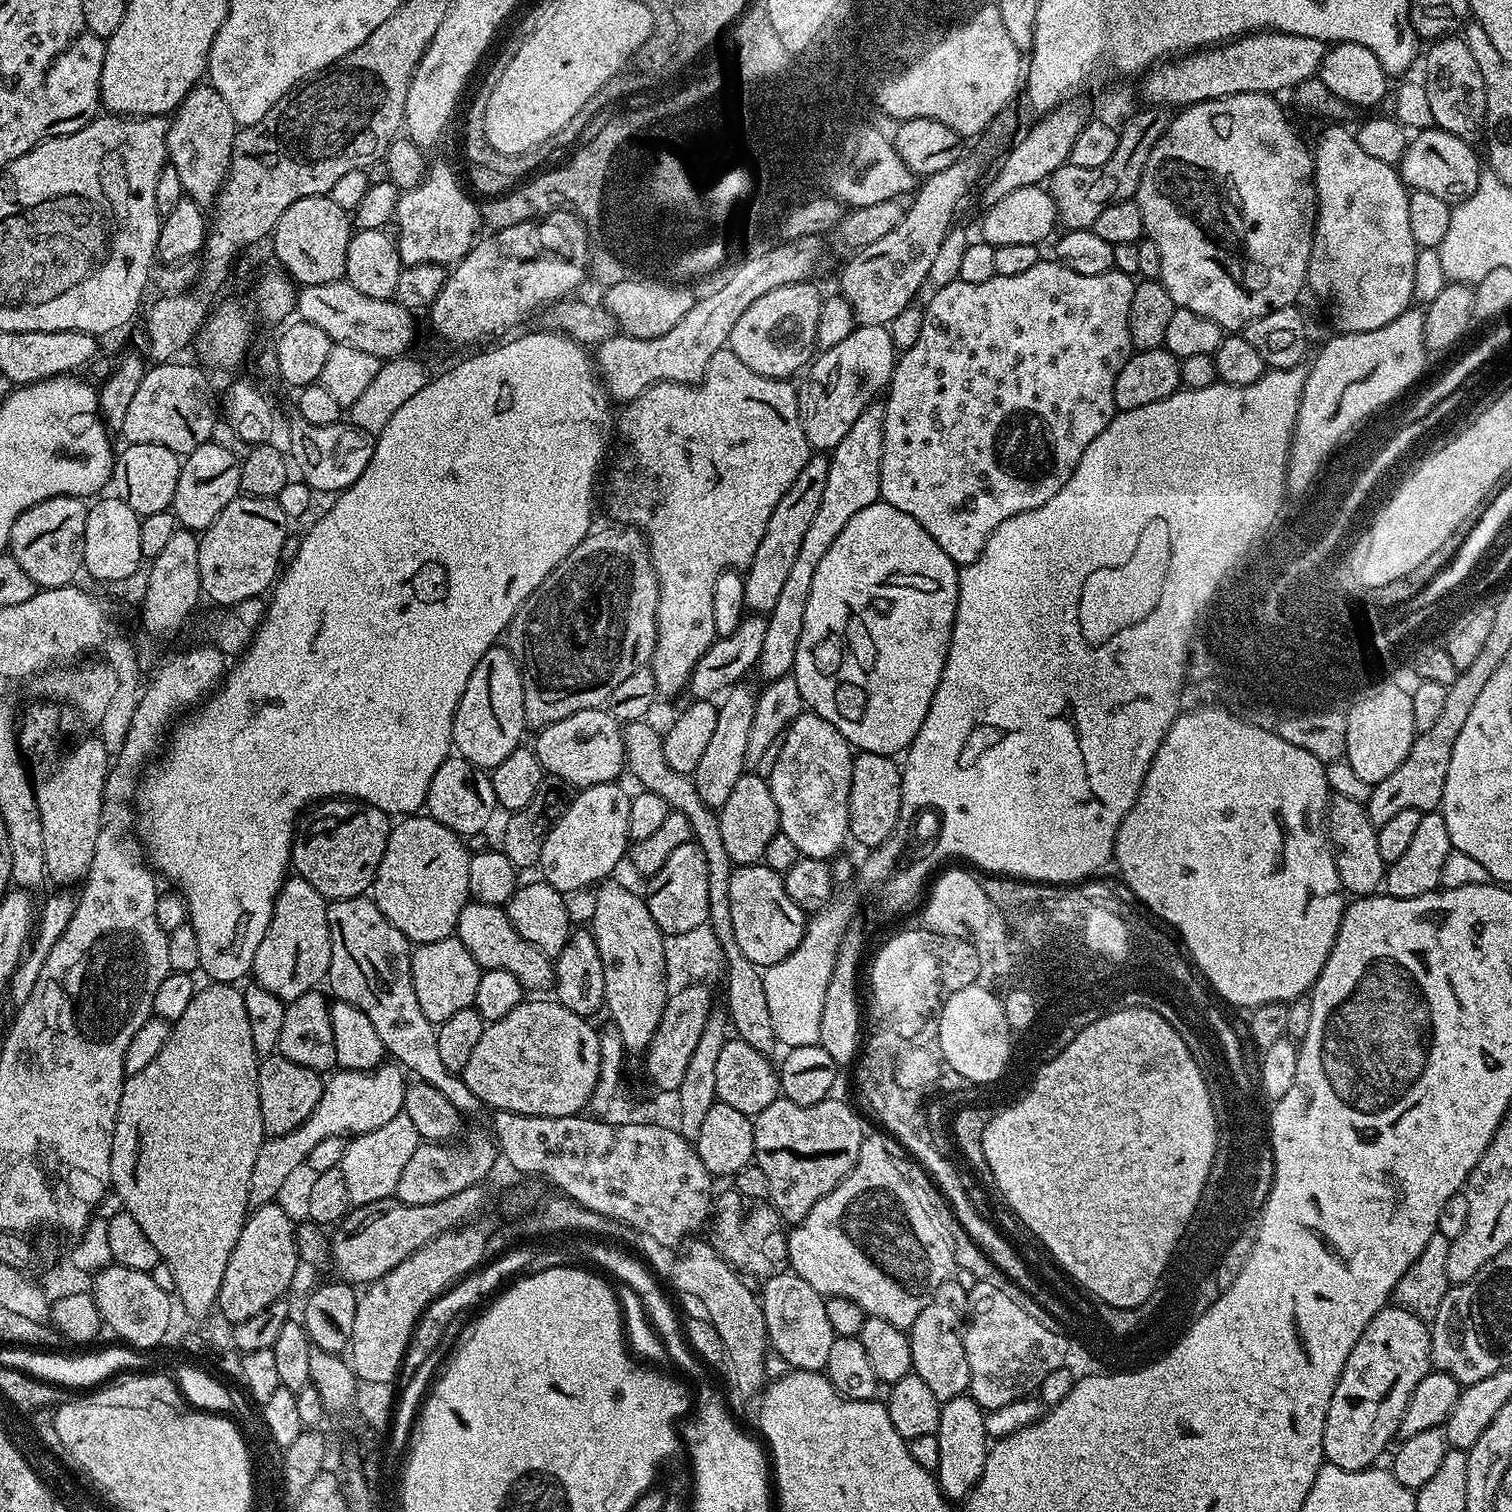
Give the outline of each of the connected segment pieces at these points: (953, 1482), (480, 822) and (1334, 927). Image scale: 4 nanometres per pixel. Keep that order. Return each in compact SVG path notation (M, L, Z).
M965 1394L940 1405L940 1421L934 1437L936 1468L934 1475L940 1491L952 1502L960 1502L982 1478L990 1447L990 1437L984 1421L985 1409L976 1405L971 1395Z
M458 754L449 755L442 766L438 766L438 774L434 774L430 782L426 812L461 838L483 833L492 815L498 812L491 775L485 769L474 767Z
M1224 706L1200 707L1204 708L1181 711L1170 726L1166 738L1162 738L1158 754L1154 754L1150 762L1150 770L1142 782L1138 798L1126 814L1116 835L1114 864L1120 867L1120 876L1128 883L1129 890L1141 901L1136 900L1157 921L1165 920L1169 925L1164 924L1177 937L1180 935L1184 939L1183 951L1190 957L1195 971L1203 977L1207 987L1216 996L1220 995L1226 1003L1233 1004L1236 1008L1244 1008L1243 1010L1258 1008L1262 1004L1288 1004L1305 995L1315 984L1334 946L1334 938L1340 929L1346 907L1346 896L1340 886L1326 831L1326 813L1330 798L1328 779L1322 770L1321 761L1312 759L1311 754L1303 752L1298 746L1286 743L1280 737L1279 731L1260 728Z

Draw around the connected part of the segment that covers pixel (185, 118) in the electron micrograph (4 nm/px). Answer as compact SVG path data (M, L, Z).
M201 82L188 91L171 117L166 134L168 163L178 170L187 199L201 206L211 205L215 201L228 177L237 131L238 125L234 114L230 114L230 106L226 106L222 94L218 94L211 83Z

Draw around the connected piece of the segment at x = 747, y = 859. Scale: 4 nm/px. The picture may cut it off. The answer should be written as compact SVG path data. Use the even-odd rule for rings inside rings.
M743 774L738 778L724 805L718 809L723 845L733 865L758 864L763 861L766 846L780 831L780 815L774 802L772 785L760 774Z

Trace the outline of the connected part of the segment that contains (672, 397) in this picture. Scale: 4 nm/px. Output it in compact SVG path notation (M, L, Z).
M726 346L710 358L703 380L695 384L655 384L627 401L624 413L619 413L618 443L612 465L611 460L607 465L608 508L621 525L637 528L648 541L648 553L660 584L656 645L650 667L661 697L676 696L687 689L694 666L716 636L714 582L723 572L751 565L774 506L782 502L782 494L794 486L794 478L806 466L810 445L800 421L798 388L792 383L788 378L775 380L750 370Z

